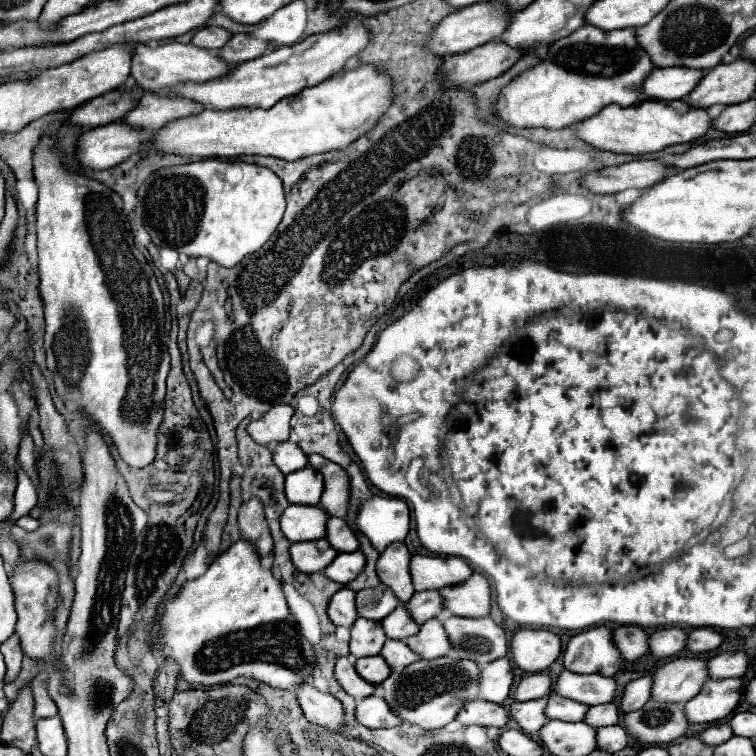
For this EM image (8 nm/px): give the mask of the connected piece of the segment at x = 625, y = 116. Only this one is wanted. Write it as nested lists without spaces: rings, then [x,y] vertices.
[[[645,100],[631,108],[621,108],[619,104],[609,104],[603,112],[583,120],[577,124],[575,132],[579,132],[579,140],[587,142],[597,150],[617,152],[617,154],[647,154],[663,150],[671,144],[691,142],[701,138],[711,128],[711,118],[703,108],[689,108],[681,100],[661,102],[661,100]]]

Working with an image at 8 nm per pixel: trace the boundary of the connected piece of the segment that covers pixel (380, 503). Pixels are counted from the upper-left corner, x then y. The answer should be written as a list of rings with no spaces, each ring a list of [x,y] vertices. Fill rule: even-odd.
[[[373,494],[357,512],[357,528],[371,540],[377,552],[383,552],[391,542],[405,540],[409,532],[409,506],[401,498]]]

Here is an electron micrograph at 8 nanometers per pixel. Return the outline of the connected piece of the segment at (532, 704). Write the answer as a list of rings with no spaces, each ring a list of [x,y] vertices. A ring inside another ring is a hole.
[[[547,698],[529,700],[529,702],[513,702],[511,716],[515,718],[515,722],[525,734],[537,734],[549,722],[545,716],[545,704],[547,704]]]

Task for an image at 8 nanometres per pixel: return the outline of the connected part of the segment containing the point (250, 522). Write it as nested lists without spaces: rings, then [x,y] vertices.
[[[255,498],[247,500],[239,510],[239,528],[243,540],[255,546],[259,556],[265,556],[273,550],[273,540],[269,534],[269,526],[263,514],[263,504]]]

